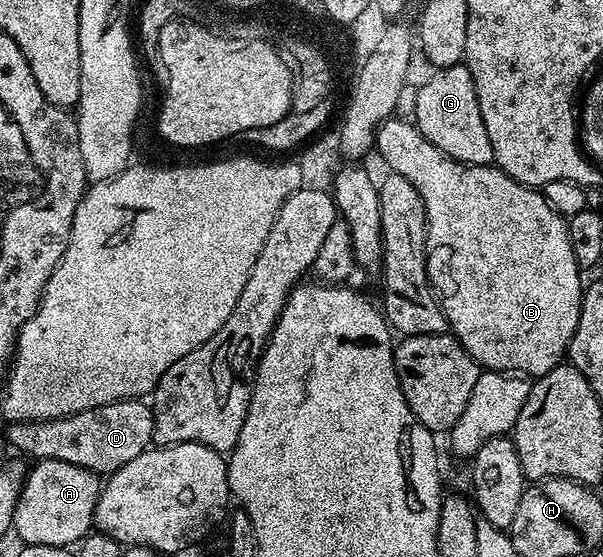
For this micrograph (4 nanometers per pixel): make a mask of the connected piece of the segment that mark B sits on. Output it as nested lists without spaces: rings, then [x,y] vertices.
[[[400,115],[393,116],[380,125],[376,133],[375,152],[380,152],[380,157],[389,166],[391,172],[402,175],[402,179],[410,179],[420,193],[424,204],[424,220],[428,231],[428,238],[424,244],[424,251],[428,263],[428,283],[434,290],[434,296],[440,302],[440,310],[446,315],[448,327],[453,337],[457,337],[460,345],[475,359],[476,364],[488,371],[510,373],[513,375],[527,375],[535,379],[543,373],[548,373],[554,366],[565,360],[570,339],[574,339],[574,327],[578,327],[580,308],[584,298],[585,286],[580,285],[582,270],[580,264],[574,259],[574,247],[570,247],[568,222],[544,197],[539,188],[523,185],[510,175],[506,175],[495,164],[490,165],[463,165],[461,161],[447,157],[430,139],[420,133],[420,128],[411,120],[403,121]]]

